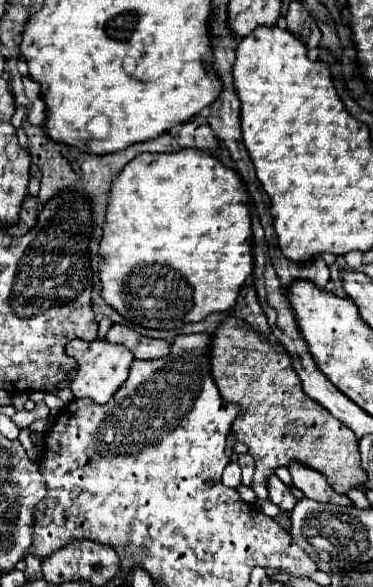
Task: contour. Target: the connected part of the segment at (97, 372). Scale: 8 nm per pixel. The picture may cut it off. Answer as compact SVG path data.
M70 340L66 344L66 354L76 360L76 376L70 380L70 390L74 398L90 398L96 404L106 404L110 396L126 382L130 362L134 360L132 352L126 346L110 344L110 342L84 342L84 340Z

